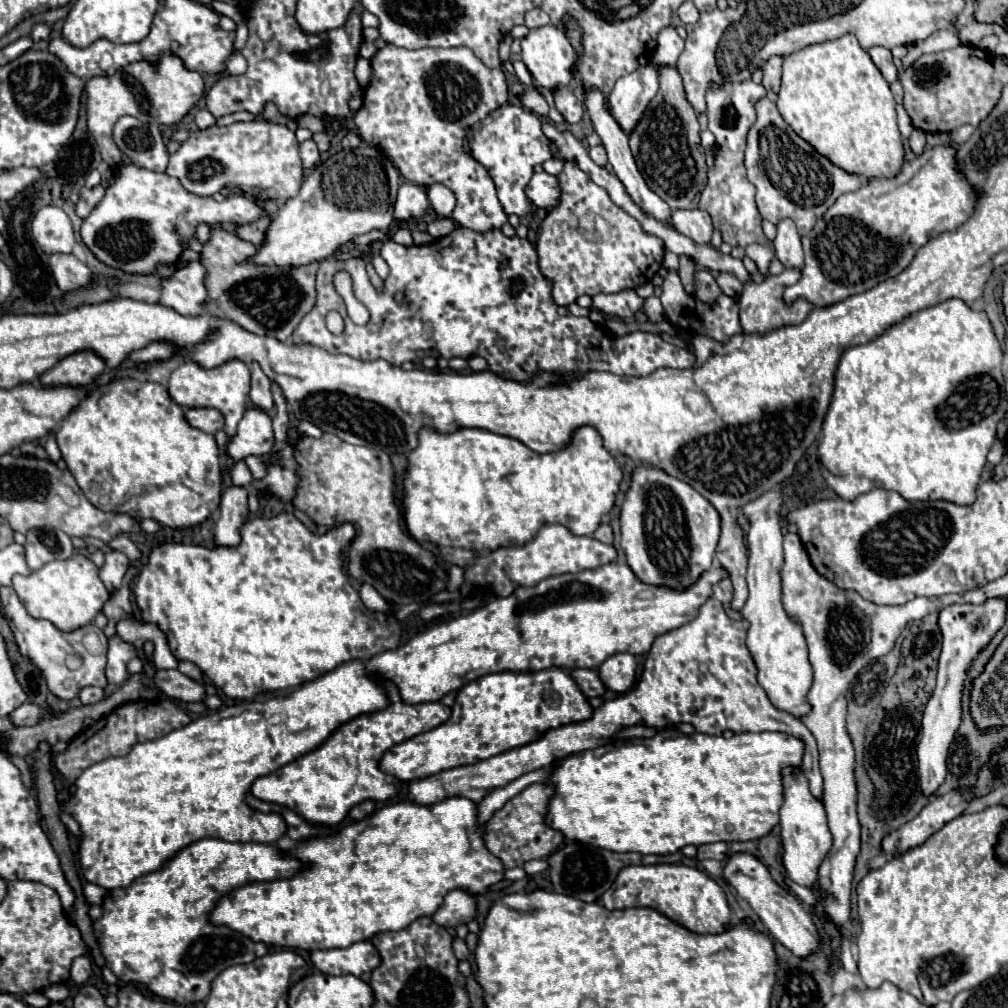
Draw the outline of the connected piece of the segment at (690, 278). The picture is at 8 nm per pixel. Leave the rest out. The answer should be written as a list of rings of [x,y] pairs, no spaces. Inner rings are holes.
[[[686,255],[680,257],[680,267],[678,267],[678,275],[682,279],[682,285],[686,287],[686,291],[692,293],[694,289],[694,271],[696,271],[696,263],[692,259],[688,259]]]

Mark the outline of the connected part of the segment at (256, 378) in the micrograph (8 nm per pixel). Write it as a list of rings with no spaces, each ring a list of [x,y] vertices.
[[[250,363],[250,373],[252,373],[252,389],[250,389],[250,401],[264,409],[270,411],[272,409],[272,393],[270,393],[270,379],[264,375],[264,371],[260,369],[258,363]]]

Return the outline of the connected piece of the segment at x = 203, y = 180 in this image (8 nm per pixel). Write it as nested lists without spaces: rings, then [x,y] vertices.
[[[264,121],[234,123],[230,127],[214,125],[192,133],[182,147],[170,155],[166,173],[198,197],[212,197],[212,193],[224,187],[238,187],[256,199],[290,199],[298,193],[304,177],[294,131]]]

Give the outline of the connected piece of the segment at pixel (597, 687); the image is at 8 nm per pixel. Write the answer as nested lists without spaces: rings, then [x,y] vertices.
[[[574,669],[574,671],[570,671],[570,675],[586,697],[600,697],[606,691],[606,687],[600,683],[596,671],[592,671],[592,669]]]

